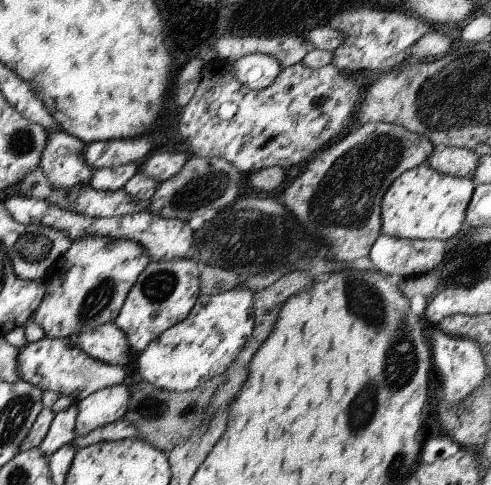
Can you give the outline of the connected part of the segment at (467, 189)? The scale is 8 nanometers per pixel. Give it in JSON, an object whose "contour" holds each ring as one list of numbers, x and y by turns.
{"contour":[[426,162,403,172,383,195,381,234,396,238,448,240,462,230,475,184,470,177,436,172]]}

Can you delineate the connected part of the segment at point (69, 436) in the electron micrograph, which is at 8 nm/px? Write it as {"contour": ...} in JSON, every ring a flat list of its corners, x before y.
{"contour":[[76,402,65,411,59,412,53,419,40,443,39,449,46,458,50,458,56,451,59,451,65,444,70,443,76,437,75,420,77,417]]}

